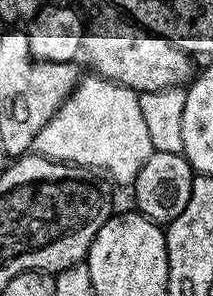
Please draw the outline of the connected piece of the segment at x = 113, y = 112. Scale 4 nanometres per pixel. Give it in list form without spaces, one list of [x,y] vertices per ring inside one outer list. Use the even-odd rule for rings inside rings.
[[[88,73],[85,79],[83,76],[77,82],[76,88],[54,117],[42,125],[38,137],[34,137],[32,142],[32,151],[59,163],[73,163],[75,167],[95,169],[105,176],[108,174],[107,178],[113,184],[135,183],[142,165],[146,165],[153,152],[138,92],[121,83],[101,79],[95,73]]]

